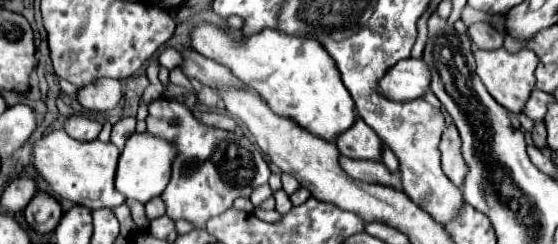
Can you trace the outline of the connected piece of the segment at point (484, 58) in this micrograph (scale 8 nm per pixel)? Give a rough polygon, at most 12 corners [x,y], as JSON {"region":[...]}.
{"region":[[475,50],[477,76],[519,114],[535,86],[533,50]]}

